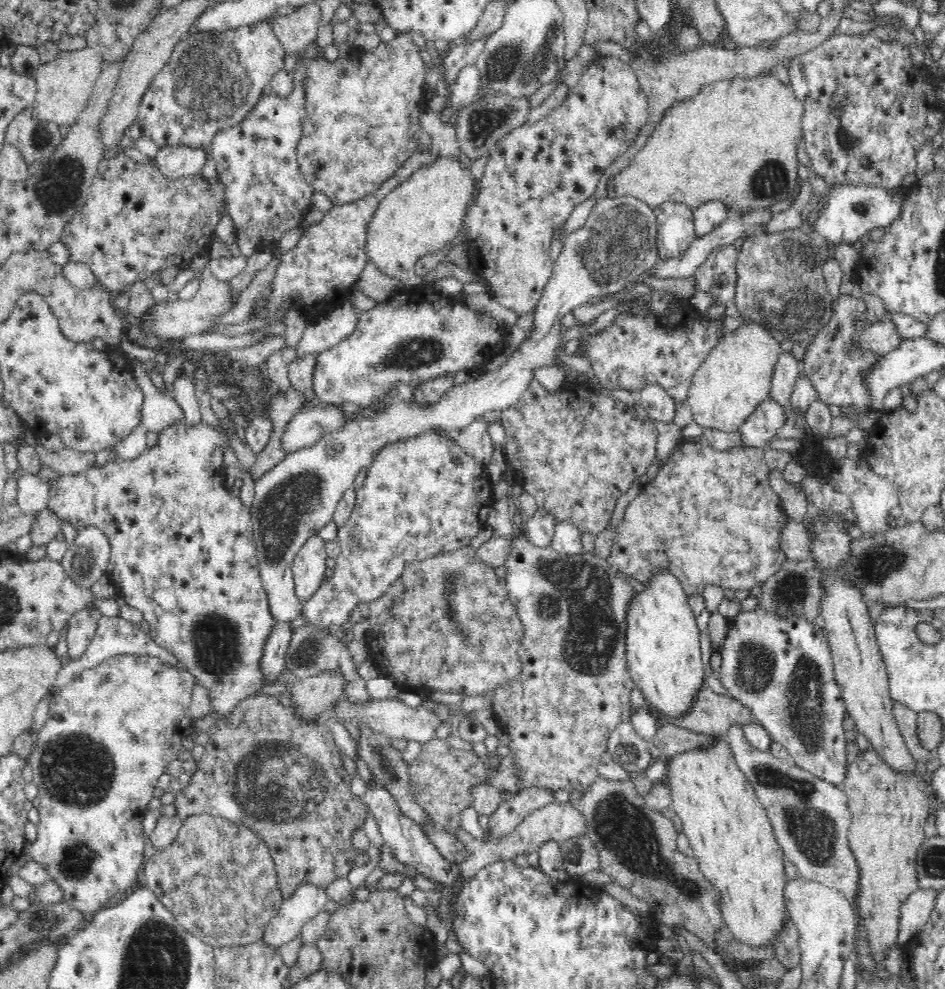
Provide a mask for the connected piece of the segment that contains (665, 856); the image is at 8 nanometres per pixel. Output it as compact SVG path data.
M598 776L594 784L583 792L582 798L575 801L577 808L583 814L586 821L586 837L593 842L599 854L600 871L610 876L622 888L626 888L632 896L644 900L650 908L652 915L656 917L658 924L661 922L679 922L678 924L666 924L684 930L692 937L696 937L706 949L710 951L722 950L722 958L732 968L732 972L750 970L756 962L772 960L776 958L773 944L751 946L735 938L726 924L721 905L723 904L722 892L712 885L712 882L701 872L697 858L691 853L682 854L678 850L676 828L674 822L666 818L663 813L655 811L648 806L645 798L640 796L632 781L604 780Z

